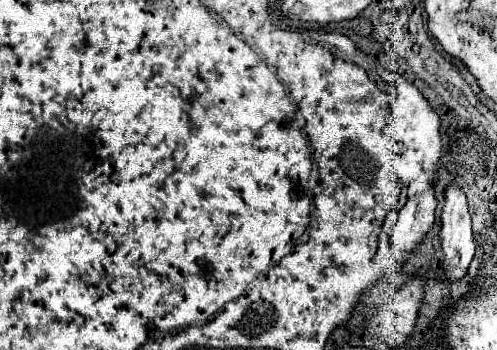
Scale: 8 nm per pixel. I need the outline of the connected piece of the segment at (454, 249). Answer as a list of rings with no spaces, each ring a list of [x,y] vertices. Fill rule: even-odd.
[[[457,182],[445,188],[445,204],[441,214],[441,250],[445,254],[447,280],[459,280],[465,276],[467,266],[473,260],[475,244],[471,234],[471,216],[467,196]]]

